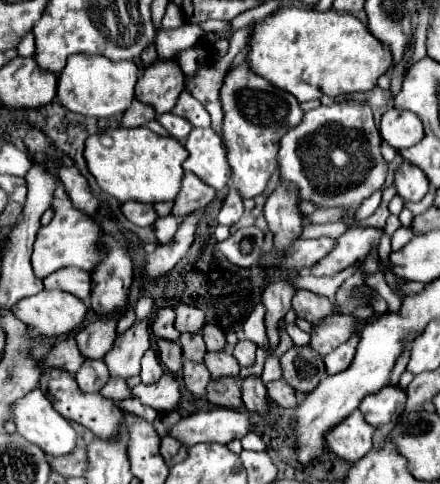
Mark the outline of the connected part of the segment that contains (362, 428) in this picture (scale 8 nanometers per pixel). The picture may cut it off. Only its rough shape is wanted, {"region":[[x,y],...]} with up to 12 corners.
{"region":[[362,412],[328,432],[326,444],[354,464],[372,448]]}

